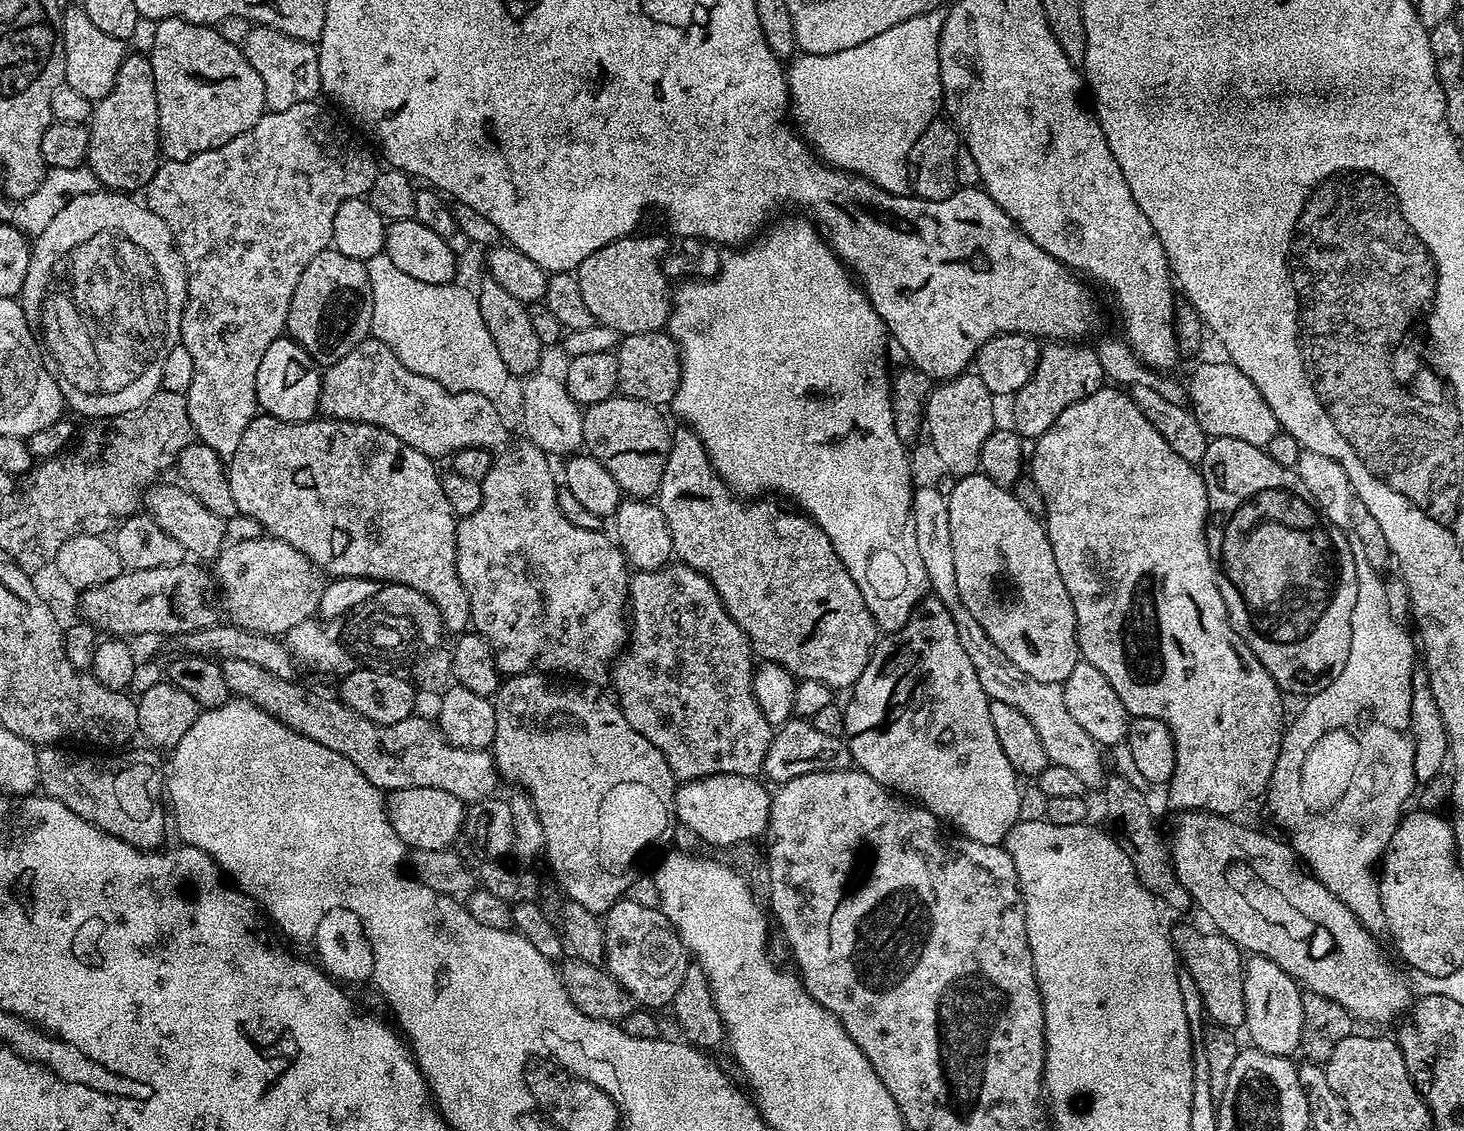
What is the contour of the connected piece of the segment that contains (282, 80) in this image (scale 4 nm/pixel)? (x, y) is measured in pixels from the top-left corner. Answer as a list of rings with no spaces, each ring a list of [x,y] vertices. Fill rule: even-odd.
[[[252,26],[242,45],[244,56],[262,78],[264,102],[271,111],[298,106],[298,102],[316,100],[321,95],[318,48],[315,43],[292,38],[273,28]]]

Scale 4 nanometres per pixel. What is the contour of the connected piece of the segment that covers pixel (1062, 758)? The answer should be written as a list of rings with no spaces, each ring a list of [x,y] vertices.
[[[932,486],[930,488],[917,487],[912,498],[912,517],[914,518],[914,538],[918,538],[918,554],[922,558],[922,566],[928,575],[929,589],[934,593],[935,599],[942,601],[946,610],[950,610],[950,618],[954,618],[956,623],[958,642],[962,642],[962,650],[966,650],[970,662],[974,662],[974,670],[978,670],[978,682],[987,685],[989,681],[991,684],[990,679],[992,679],[991,687],[993,689],[995,689],[994,687],[1004,688],[1008,684],[1007,699],[1014,702],[1018,711],[1026,714],[1030,726],[1034,726],[1034,730],[1038,730],[1038,738],[1042,738],[1042,746],[1046,750],[1049,761],[1058,766],[1066,766],[1066,770],[1078,774],[1078,778],[1082,778],[1085,789],[1099,789],[1106,779],[1104,760],[1100,757],[1101,745],[1097,744],[1094,738],[1090,738],[1090,734],[1086,734],[1086,730],[1082,730],[1082,726],[1078,726],[1074,714],[1070,714],[1070,710],[1066,710],[1066,698],[1063,691],[1051,684],[1038,684],[1030,677],[1021,675],[1018,666],[1014,666],[1010,662],[1010,658],[1006,658],[1006,654],[1002,654],[1002,650],[998,650],[998,646],[994,646],[994,642],[986,634],[986,630],[982,630],[982,626],[978,626],[978,622],[974,622],[974,614],[970,614],[970,610],[966,610],[966,606],[958,594],[958,577],[954,575],[954,546],[950,542],[950,510],[948,509],[947,495],[938,492]]]

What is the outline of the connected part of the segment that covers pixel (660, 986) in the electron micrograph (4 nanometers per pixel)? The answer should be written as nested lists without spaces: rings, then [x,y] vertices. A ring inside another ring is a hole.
[[[621,898],[609,912],[603,913],[602,923],[606,938],[606,954],[604,964],[607,972],[623,986],[635,1000],[637,1005],[649,1010],[667,1009],[678,994],[678,986],[682,986],[682,978],[686,978],[686,970],[690,967],[690,953],[684,947],[684,941],[676,930],[676,925],[666,918],[659,907],[639,904],[636,900]]]

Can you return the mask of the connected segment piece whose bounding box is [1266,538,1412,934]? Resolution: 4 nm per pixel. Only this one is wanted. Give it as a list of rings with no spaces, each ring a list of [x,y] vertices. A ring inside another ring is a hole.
[[[1352,538],[1349,539],[1348,545],[1354,554],[1354,570],[1358,574],[1358,598],[1354,602],[1354,614],[1350,614],[1350,626],[1352,627],[1350,658],[1346,658],[1346,666],[1342,666],[1342,674],[1338,674],[1338,678],[1334,678],[1334,682],[1330,682],[1330,686],[1326,686],[1326,690],[1307,697],[1303,701],[1304,709],[1293,720],[1291,717],[1290,723],[1283,729],[1280,753],[1274,766],[1272,782],[1266,789],[1266,801],[1268,800],[1268,812],[1272,815],[1273,822],[1278,827],[1284,828],[1285,834],[1283,833],[1283,835],[1290,841],[1292,851],[1298,854],[1309,873],[1318,877],[1359,918],[1367,932],[1384,934],[1387,933],[1388,927],[1386,926],[1386,914],[1382,910],[1382,902],[1380,901],[1378,865],[1381,863],[1384,851],[1388,849],[1388,843],[1394,830],[1400,825],[1402,813],[1405,811],[1412,788],[1412,743],[1408,733],[1410,730],[1412,643],[1407,627],[1401,621],[1399,624],[1392,617],[1391,610],[1388,609],[1388,592],[1384,589],[1384,580],[1380,577],[1382,576],[1381,573],[1370,566],[1369,559],[1366,558],[1365,550],[1360,542]]]

